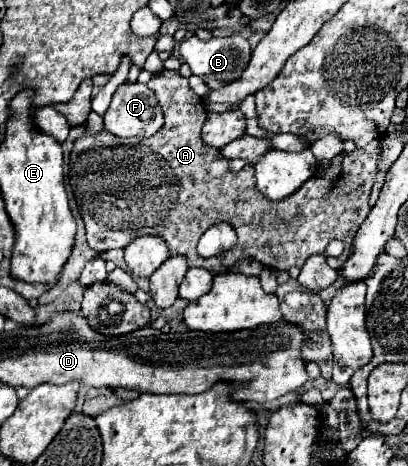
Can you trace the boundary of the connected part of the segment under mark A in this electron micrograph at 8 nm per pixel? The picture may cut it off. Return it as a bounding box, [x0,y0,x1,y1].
[70,70,382,274]

